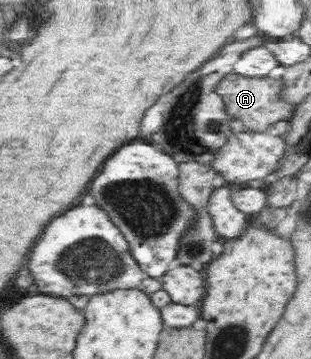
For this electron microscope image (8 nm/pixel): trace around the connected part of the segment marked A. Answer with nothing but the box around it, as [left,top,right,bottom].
[214,73,295,133]

